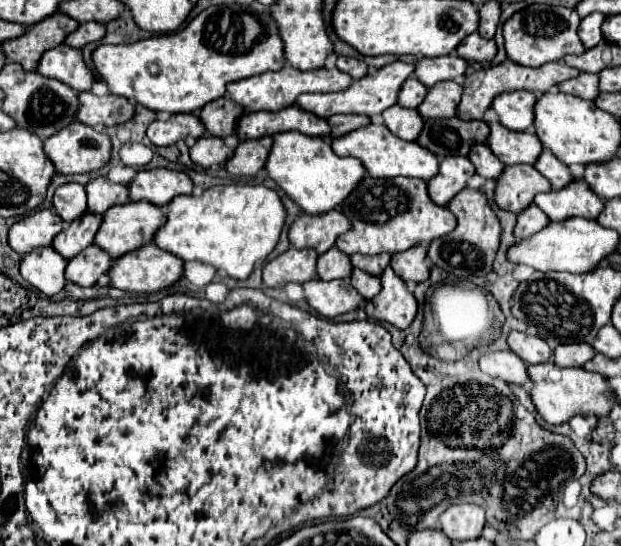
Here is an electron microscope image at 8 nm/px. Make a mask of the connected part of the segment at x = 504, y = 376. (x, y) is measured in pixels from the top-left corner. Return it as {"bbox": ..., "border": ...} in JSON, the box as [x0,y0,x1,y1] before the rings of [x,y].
{"bbox":[478,350,526,384],"border":[[[496,350],[486,352],[478,358],[478,366],[484,374],[492,378],[500,378],[508,384],[526,384],[526,366],[512,350]]]}

